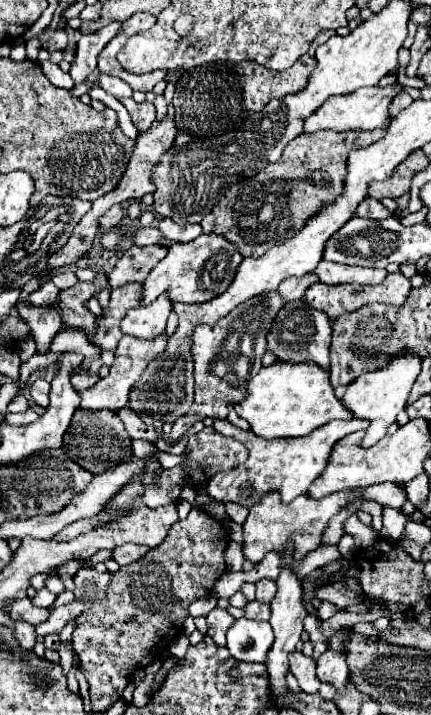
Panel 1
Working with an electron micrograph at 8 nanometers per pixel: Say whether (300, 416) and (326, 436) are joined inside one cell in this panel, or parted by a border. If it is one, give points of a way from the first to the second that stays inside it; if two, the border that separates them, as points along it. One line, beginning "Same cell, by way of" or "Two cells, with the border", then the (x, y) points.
Two cells, with the border (250, 430), (258, 436), (263, 436), (267, 439), (297, 438), (307, 436), (316, 428), (321, 428), (334, 420), (351, 420), (353, 417)

